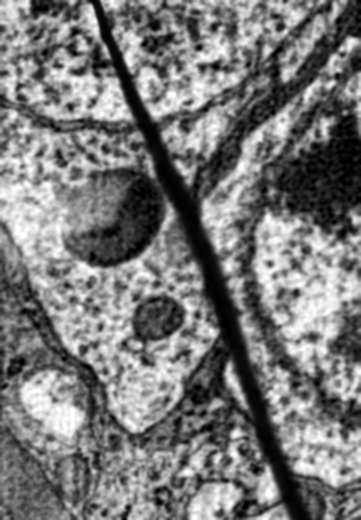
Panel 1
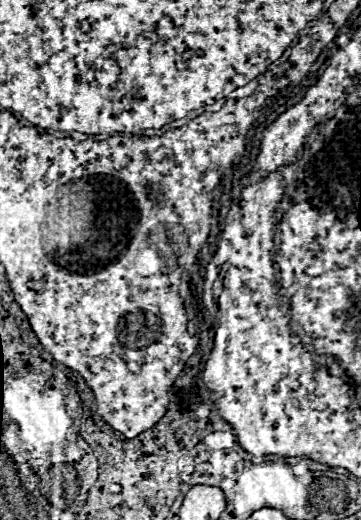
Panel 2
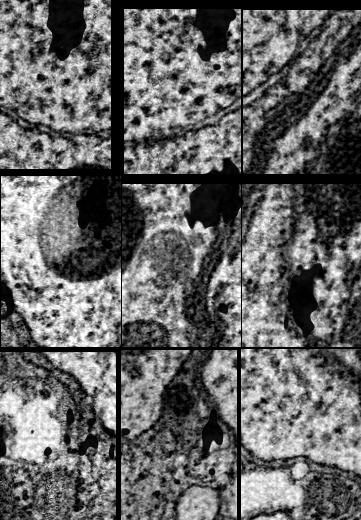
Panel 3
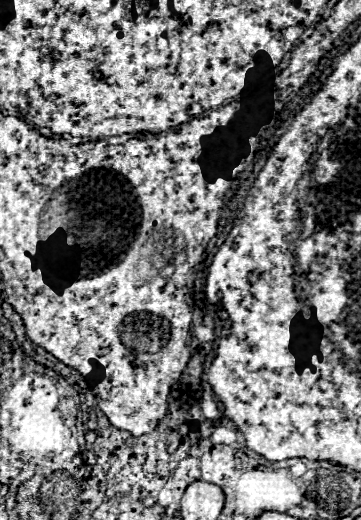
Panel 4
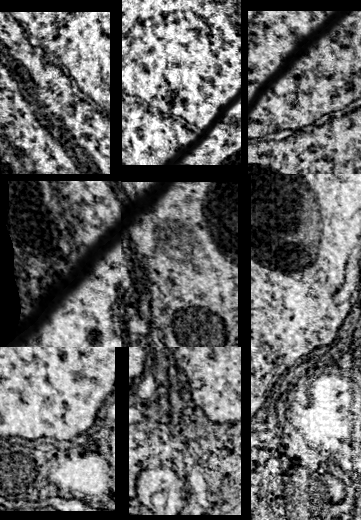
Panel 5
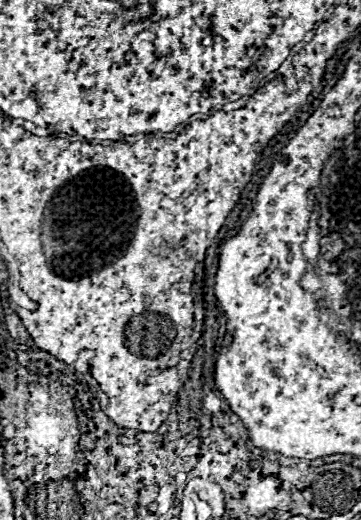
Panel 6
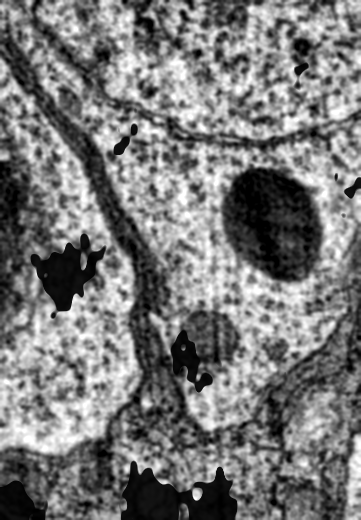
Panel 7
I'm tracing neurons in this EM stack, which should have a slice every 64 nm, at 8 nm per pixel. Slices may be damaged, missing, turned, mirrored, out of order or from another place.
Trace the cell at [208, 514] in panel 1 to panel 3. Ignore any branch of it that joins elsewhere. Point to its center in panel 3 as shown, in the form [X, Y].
[198, 506]

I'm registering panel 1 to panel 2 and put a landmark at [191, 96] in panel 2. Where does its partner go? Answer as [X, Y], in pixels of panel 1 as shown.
[175, 102]

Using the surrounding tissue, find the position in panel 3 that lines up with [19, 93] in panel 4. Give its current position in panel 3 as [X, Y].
[9, 88]

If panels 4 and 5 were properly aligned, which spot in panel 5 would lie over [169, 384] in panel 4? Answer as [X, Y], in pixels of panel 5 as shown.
[189, 368]

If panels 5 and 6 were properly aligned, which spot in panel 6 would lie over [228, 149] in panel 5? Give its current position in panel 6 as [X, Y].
[124, 167]

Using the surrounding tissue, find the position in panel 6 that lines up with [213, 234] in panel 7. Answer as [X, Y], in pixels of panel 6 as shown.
[147, 234]

